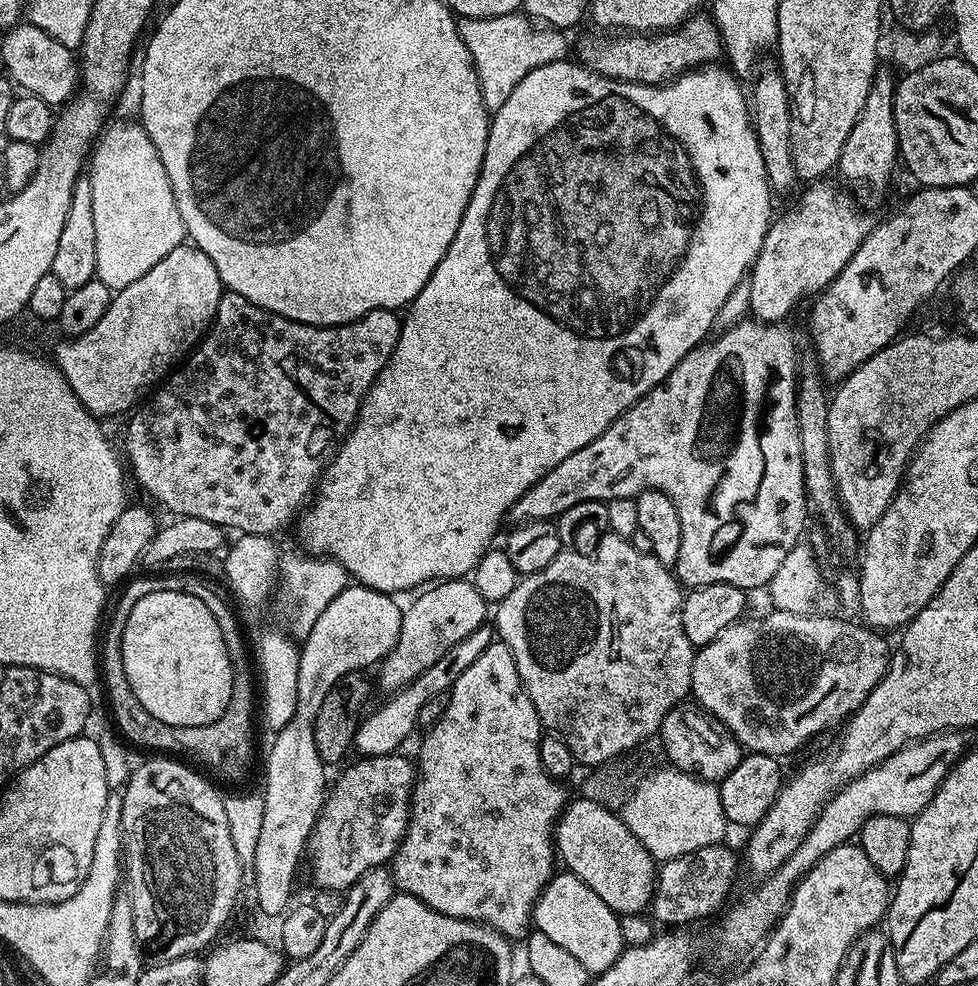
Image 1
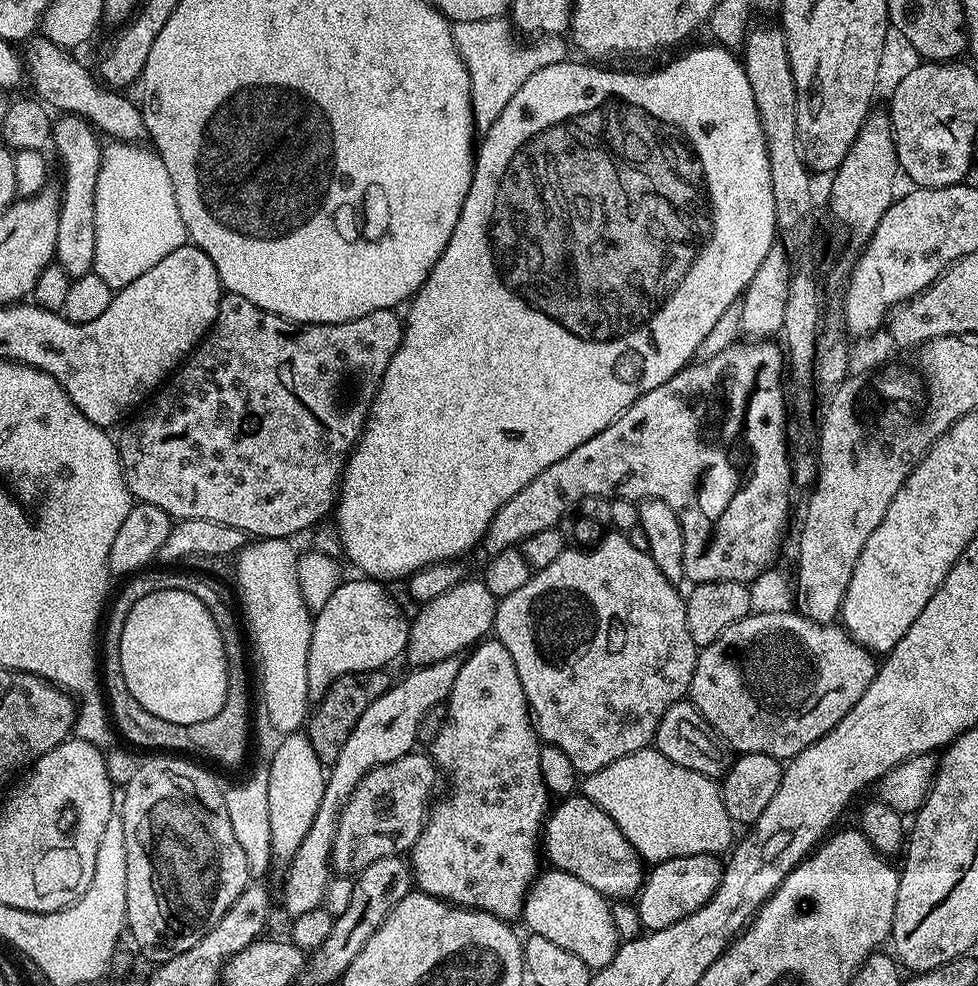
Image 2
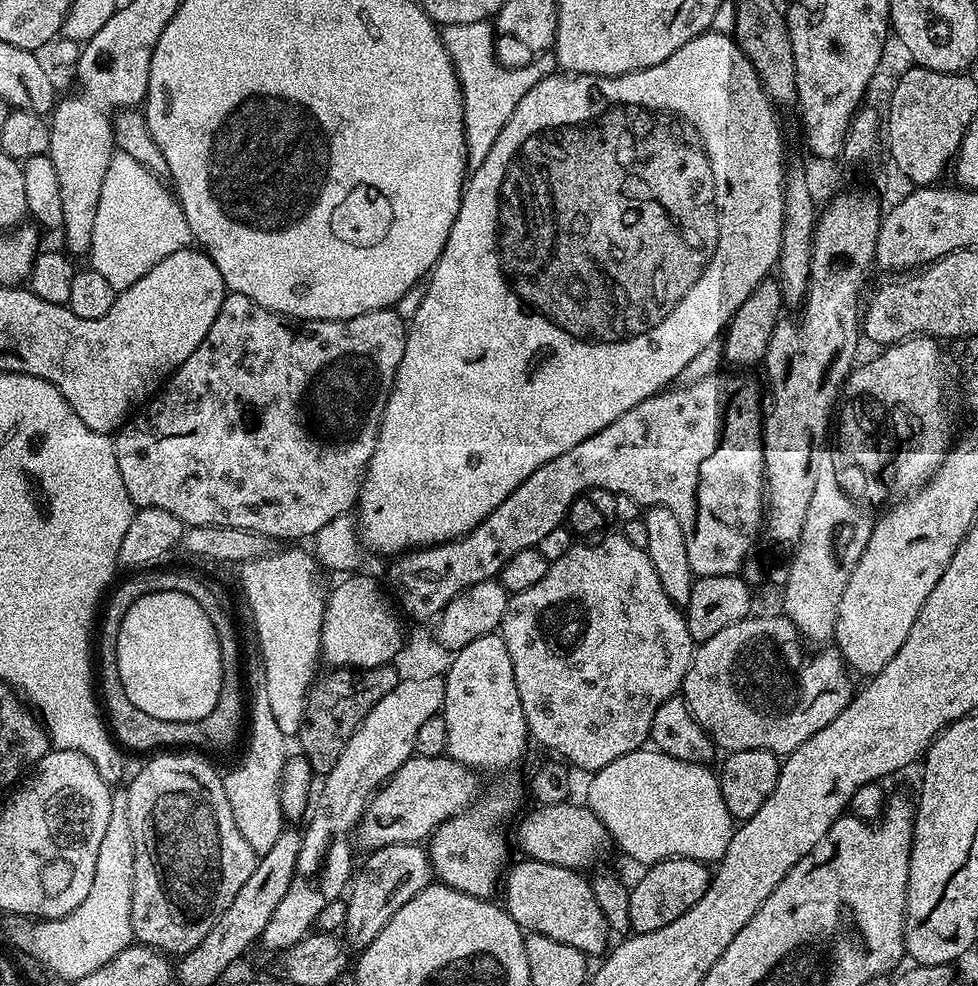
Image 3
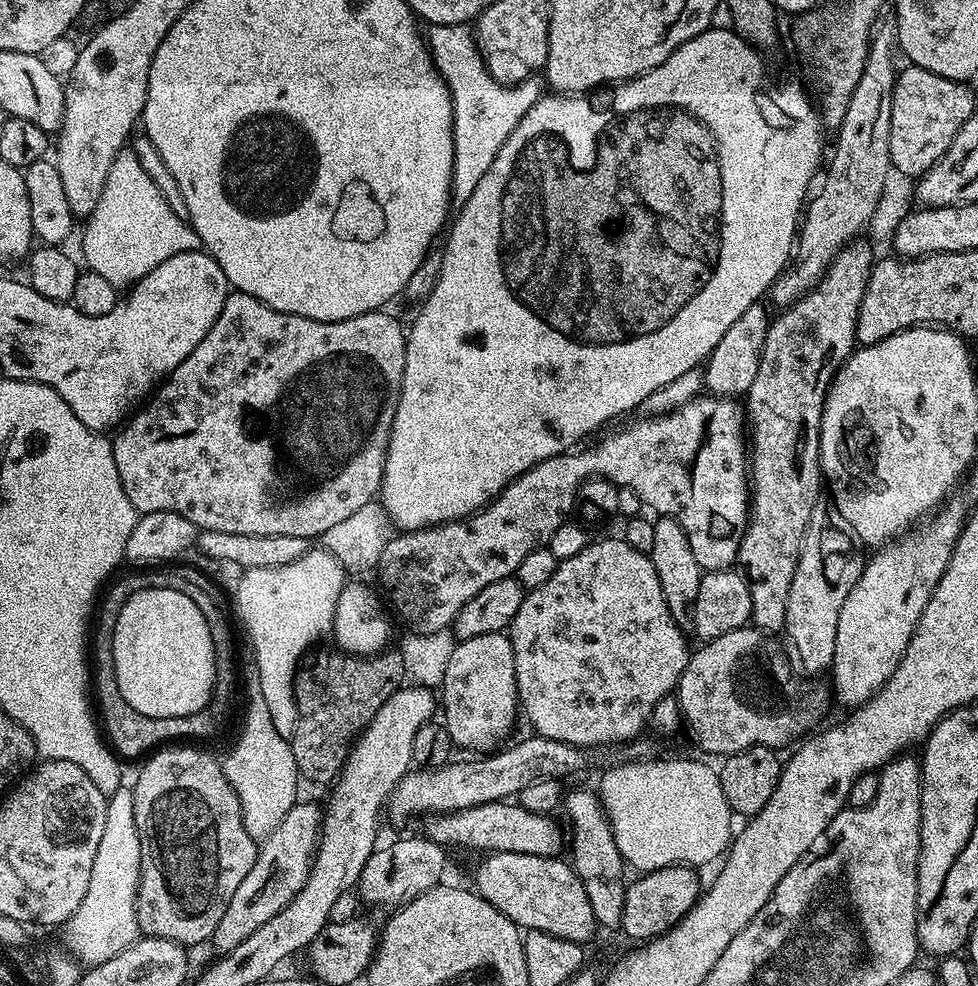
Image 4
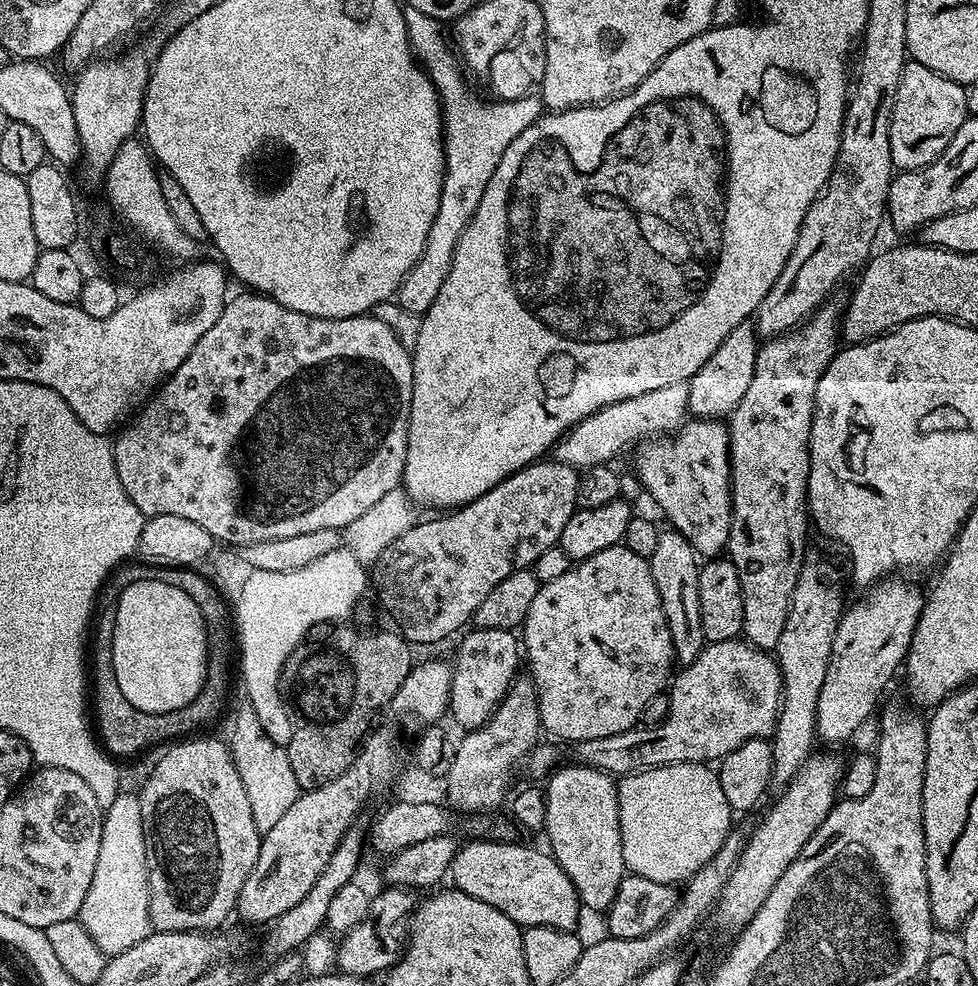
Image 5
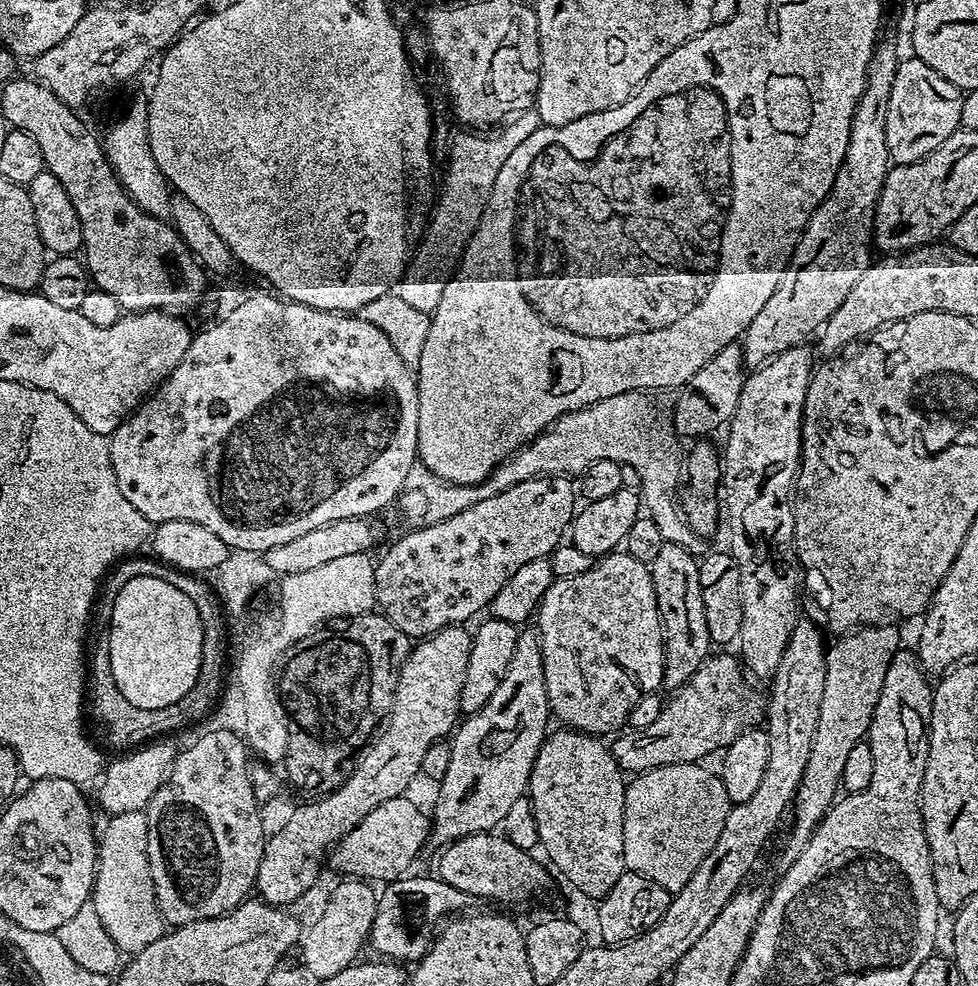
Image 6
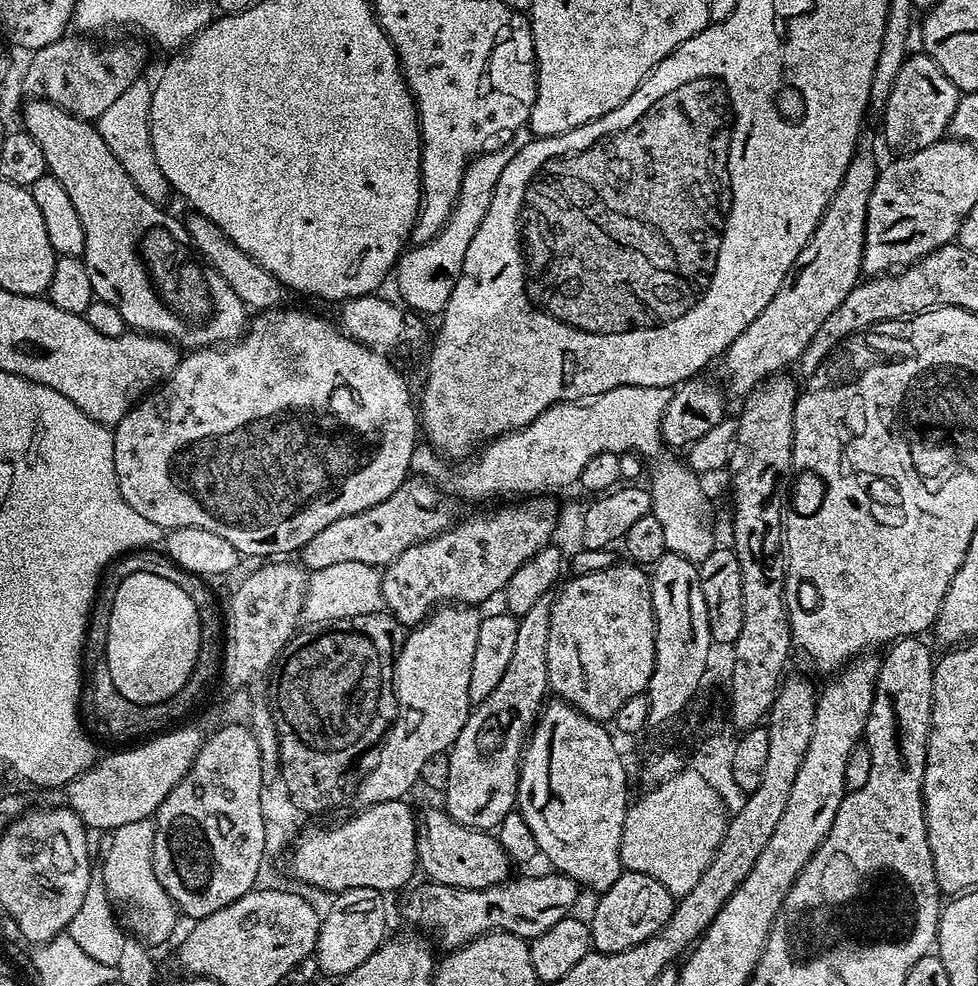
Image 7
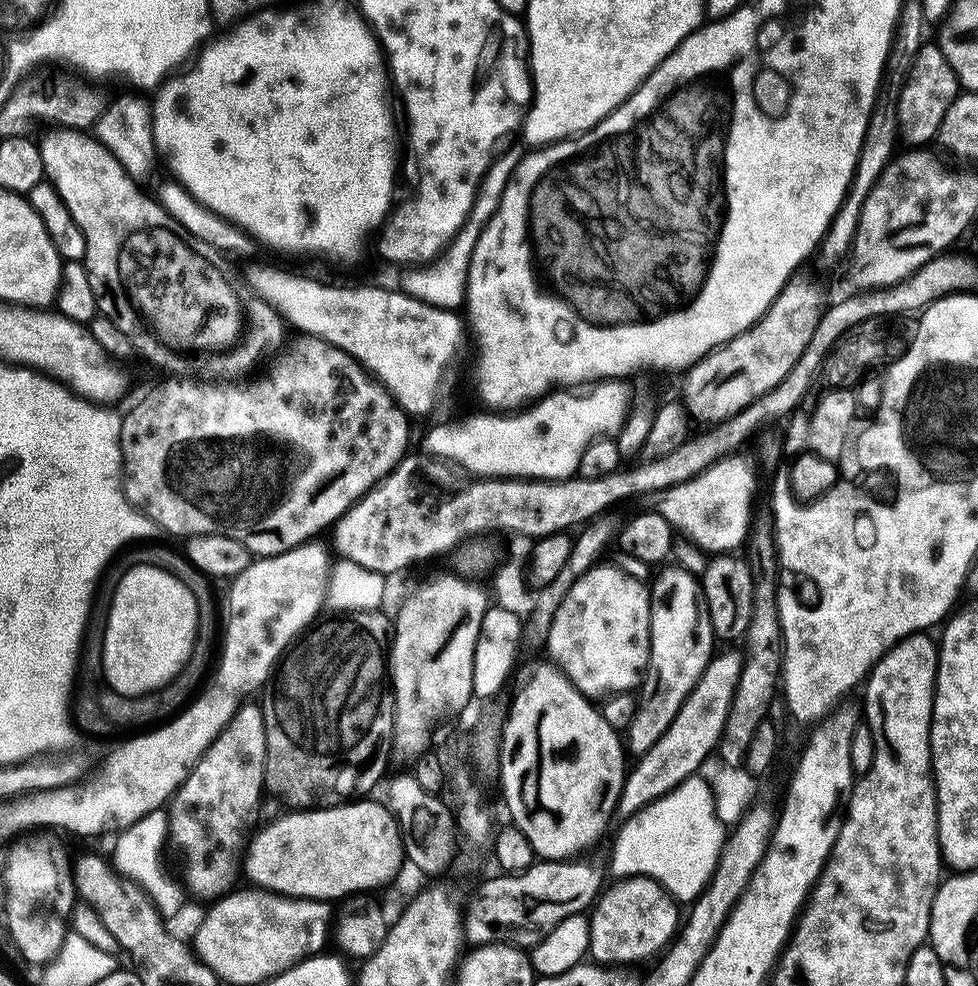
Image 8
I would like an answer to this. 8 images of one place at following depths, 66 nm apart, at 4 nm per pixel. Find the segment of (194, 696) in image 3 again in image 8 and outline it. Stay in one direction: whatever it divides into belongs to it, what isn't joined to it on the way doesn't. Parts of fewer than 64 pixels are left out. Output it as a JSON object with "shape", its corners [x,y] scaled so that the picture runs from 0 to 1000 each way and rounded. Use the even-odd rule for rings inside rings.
{"shape":[[[143,572],[133,577],[124,589],[121,590],[119,601],[116,603],[115,613],[111,615],[110,634],[108,635],[106,649],[106,668],[104,686],[110,689],[109,697],[113,701],[125,704],[126,706],[149,706],[156,702],[163,702],[164,699],[171,696],[179,686],[184,683],[191,673],[192,668],[196,665],[196,657],[200,653],[200,635],[203,633],[202,615],[198,602],[194,602],[194,598],[182,586],[178,586],[178,582],[174,582],[170,578],[160,576],[153,572]]]}

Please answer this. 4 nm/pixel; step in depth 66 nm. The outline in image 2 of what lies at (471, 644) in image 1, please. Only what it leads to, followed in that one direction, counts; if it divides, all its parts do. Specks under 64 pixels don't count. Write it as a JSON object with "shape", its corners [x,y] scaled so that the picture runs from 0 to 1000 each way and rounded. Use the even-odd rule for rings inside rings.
{"shape":[[[461,665],[443,673],[422,676],[418,686],[406,689],[401,697],[396,698],[382,712],[378,712],[378,716],[374,716],[370,728],[366,728],[366,736],[358,740],[358,748],[354,748],[350,765],[346,765],[346,769],[334,780],[329,813],[325,817],[325,826],[321,826],[321,838],[317,838],[317,846],[309,850],[309,858],[305,858],[301,870],[293,873],[290,921],[296,925],[296,930],[308,929],[332,916],[331,908],[335,905],[335,896],[342,889],[339,855],[348,823],[374,784],[395,773],[411,769],[426,758],[425,745],[429,742],[434,725],[441,718],[446,718],[449,714],[451,717],[457,711],[462,703],[464,688],[468,688],[471,672],[470,665]]]}

